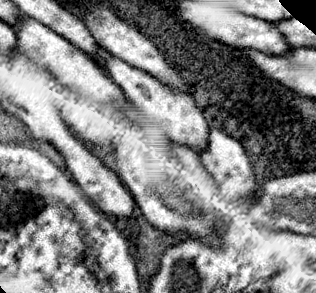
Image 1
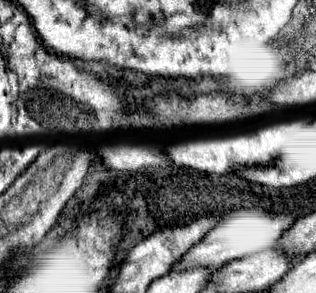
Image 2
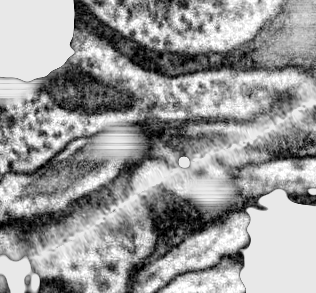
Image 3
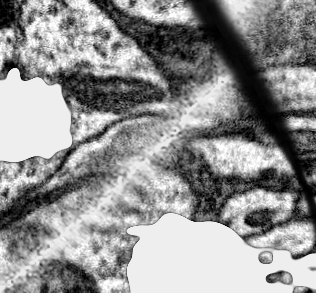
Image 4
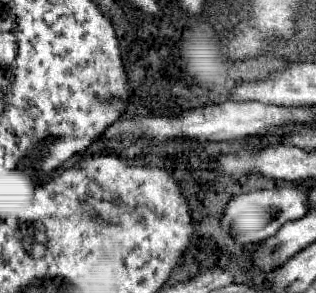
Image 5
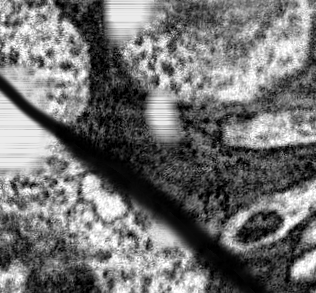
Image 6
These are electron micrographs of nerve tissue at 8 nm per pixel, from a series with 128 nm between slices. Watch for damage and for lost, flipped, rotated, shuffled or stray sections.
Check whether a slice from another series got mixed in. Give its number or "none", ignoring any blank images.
none

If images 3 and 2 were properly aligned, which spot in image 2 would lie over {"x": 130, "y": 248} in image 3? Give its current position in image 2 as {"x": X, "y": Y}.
{"x": 131, "y": 223}

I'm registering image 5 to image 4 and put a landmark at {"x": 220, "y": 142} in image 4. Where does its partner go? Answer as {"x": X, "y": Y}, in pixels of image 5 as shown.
{"x": 193, "y": 161}

